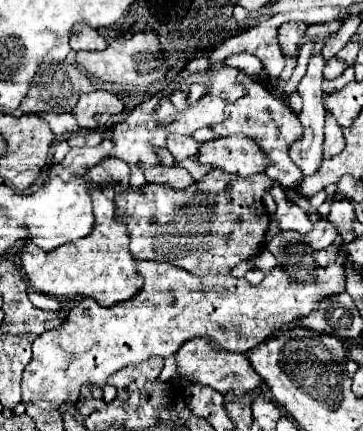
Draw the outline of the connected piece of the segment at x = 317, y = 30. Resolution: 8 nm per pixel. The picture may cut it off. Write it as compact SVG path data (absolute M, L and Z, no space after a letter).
M325 22L325 24L313 24L307 28L305 32L305 38L301 40L301 44L309 38L315 38L315 40L321 40L325 34L331 34L331 32L337 32L341 28L341 22Z

